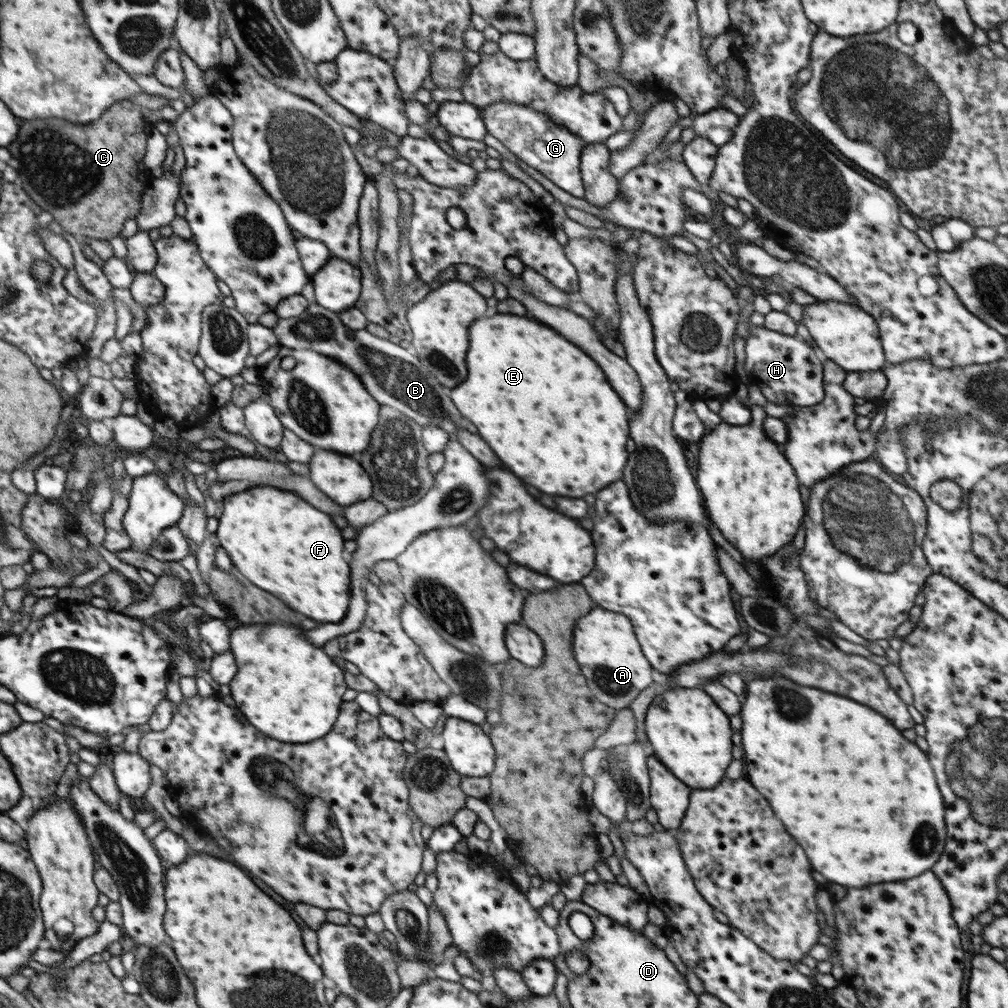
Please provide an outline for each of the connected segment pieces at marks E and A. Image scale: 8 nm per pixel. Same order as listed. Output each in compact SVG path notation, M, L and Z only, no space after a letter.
M496 314L470 326L470 350L466 356L468 378L452 390L450 398L468 418L498 458L524 482L556 496L582 498L618 480L628 462L628 414L624 401L606 382L600 366L578 346L552 328L530 322L526 316Z
M594 608L578 620L573 646L573 655L592 695L617 712L630 708L633 700L656 680L657 673L641 651L634 627L623 614Z

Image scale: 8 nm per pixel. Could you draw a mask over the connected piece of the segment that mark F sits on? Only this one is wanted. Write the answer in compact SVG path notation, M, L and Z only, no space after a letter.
M257 485L228 495L222 501L224 514L218 518L216 540L224 550L228 550L232 564L242 576L316 622L337 623L346 616L350 602L350 568L342 558L344 538L328 514L316 510L306 500L290 492L268 485Z

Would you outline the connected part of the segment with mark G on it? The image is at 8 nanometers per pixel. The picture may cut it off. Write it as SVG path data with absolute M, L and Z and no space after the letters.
M508 100L489 104L480 111L490 136L500 140L518 159L546 176L558 188L576 198L585 198L580 170L582 151L585 147L583 138L557 125L547 114Z

